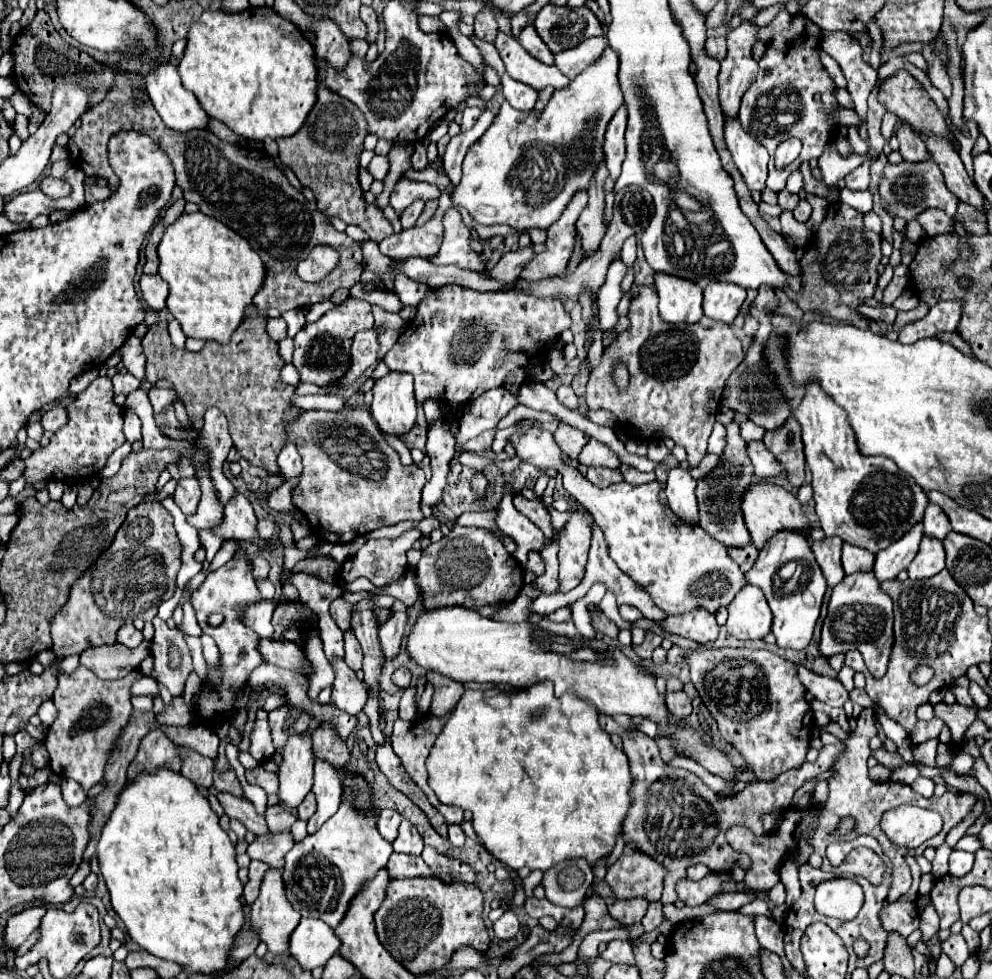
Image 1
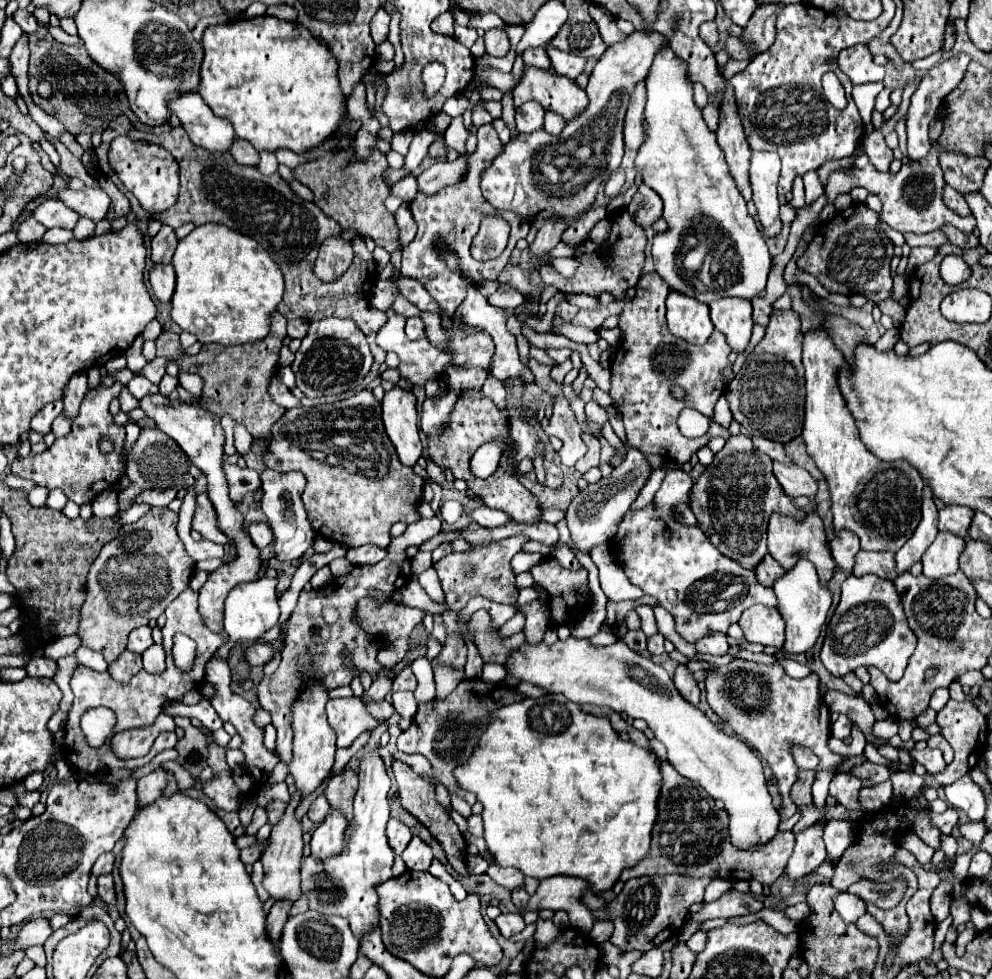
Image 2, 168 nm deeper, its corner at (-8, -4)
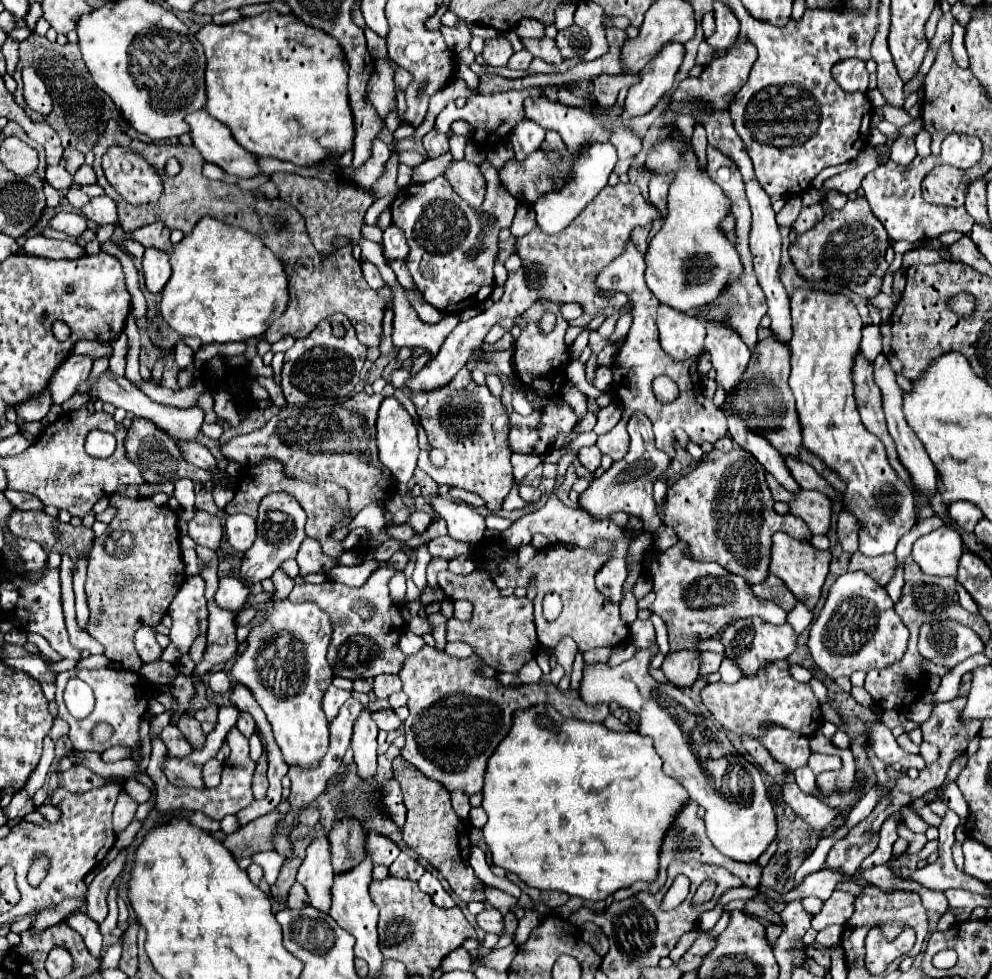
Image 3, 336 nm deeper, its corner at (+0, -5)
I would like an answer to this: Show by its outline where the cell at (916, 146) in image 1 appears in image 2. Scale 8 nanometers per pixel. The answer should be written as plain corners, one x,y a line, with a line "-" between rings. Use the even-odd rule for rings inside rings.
956,55
936,67
932,67
920,81
916,93
912,95
912,103
910,103
910,109
908,109
908,115
906,115
906,131
908,131
908,157
912,161
918,161
918,159
924,159
928,155
928,151
932,149
930,145
930,137
928,137
928,125
930,121
936,117
936,109
940,105
940,101
960,83
960,79
964,77
964,71
970,63
970,57
968,55

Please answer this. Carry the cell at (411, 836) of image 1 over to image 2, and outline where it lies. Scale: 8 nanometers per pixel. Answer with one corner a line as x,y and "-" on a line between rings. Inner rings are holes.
416,835
412,837
406,851
402,853
402,859
404,859
404,863
410,871
428,871
428,867
432,863
432,857
434,857
432,847

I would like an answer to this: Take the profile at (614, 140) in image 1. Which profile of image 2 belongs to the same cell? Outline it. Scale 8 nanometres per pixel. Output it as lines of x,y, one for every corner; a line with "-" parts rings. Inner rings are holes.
644,81
638,83
630,97
630,107
626,111
624,121
624,143
628,149
638,149
644,141
644,103
646,103
646,89

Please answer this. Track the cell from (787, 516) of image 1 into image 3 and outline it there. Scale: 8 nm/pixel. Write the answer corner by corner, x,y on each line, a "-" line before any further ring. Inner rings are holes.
784,532
774,534
774,544
772,544
772,562
770,562
770,572
776,574
788,590
796,596
796,600
804,600
808,608
816,608
816,602
820,598
824,580
828,576
828,566
830,566
830,552
828,550
814,550
810,542
800,542

